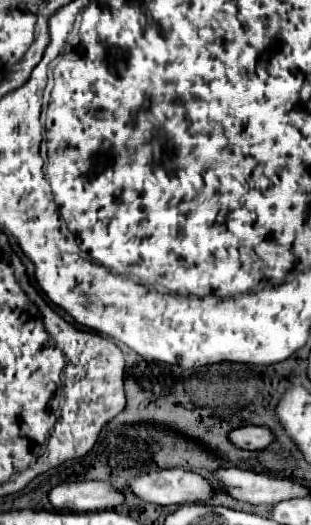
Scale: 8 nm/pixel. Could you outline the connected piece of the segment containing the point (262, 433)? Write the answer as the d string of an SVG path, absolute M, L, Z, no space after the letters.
M243 426L231 430L227 438L241 450L261 450L271 442L271 432L265 426Z

